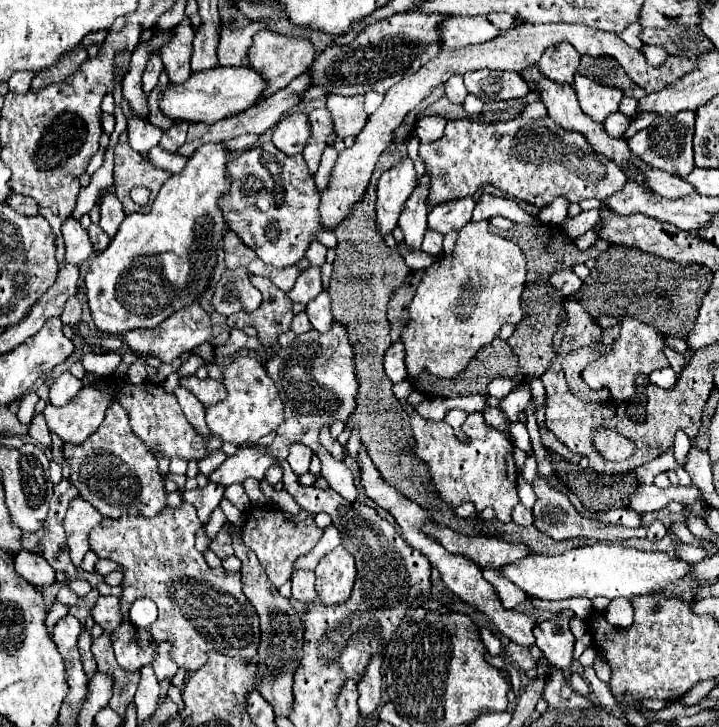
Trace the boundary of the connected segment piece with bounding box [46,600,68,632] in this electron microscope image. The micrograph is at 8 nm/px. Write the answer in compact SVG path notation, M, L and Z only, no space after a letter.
M54 600L52 606L50 606L50 610L48 610L48 614L46 614L46 626L48 626L48 630L52 632L54 630L54 624L60 618L64 618L66 614L68 614L68 606L62 604L62 602L58 602L58 600Z

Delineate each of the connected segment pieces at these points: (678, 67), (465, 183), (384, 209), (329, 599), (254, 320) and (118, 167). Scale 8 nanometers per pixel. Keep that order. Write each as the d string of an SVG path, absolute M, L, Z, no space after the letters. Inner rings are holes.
M522 24L522 26L518 26L518 30L514 30L514 34L504 34L502 38L498 38L498 42L486 42L482 46L466 46L466 48L458 48L458 50L442 50L436 58L432 58L428 64L424 64L418 72L410 74L410 78L402 78L402 82L394 84L394 88L388 90L382 106L368 118L368 124L364 126L362 134L356 136L356 140L350 148L340 152L340 156L332 168L328 186L322 192L322 202L320 202L322 228L334 230L344 218L348 218L352 208L364 198L370 176L374 172L374 166L376 166L380 154L392 142L394 130L402 124L404 116L410 110L414 110L414 106L418 106L430 94L432 88L448 82L448 78L452 78L456 74L466 74L466 72L482 70L482 68L518 72L518 70L522 70L522 66L530 66L530 62L536 64L546 48L550 48L562 40L568 40L580 54L616 58L622 64L622 68L626 70L626 74L632 78L632 82L642 86L648 94L670 86L672 82L682 78L682 74L688 74L690 70L694 70L694 62L688 58L682 58L682 56L670 56L666 66L652 68L646 64L646 60L642 58L642 54L638 50L628 48L628 44L622 42L614 32L602 32L602 30L594 30L594 28L580 26L580 24L538 24L538 26Z
M542 102L526 104L524 110L514 120L508 122L482 124L468 118L452 120L446 124L444 136L432 144L420 144L418 154L426 166L426 174L430 176L428 204L432 206L472 196L476 190L484 188L486 184L492 184L502 192L510 194L512 198L524 200L536 208L548 206L558 196L564 196L568 202L580 202L586 198L602 200L608 198L610 194L616 194L626 184L626 174L622 174L618 166L606 162L602 154L594 154L594 150L590 150L590 144L586 144L586 138L582 138L582 134L562 130L562 126L550 120Z
M410 158L380 176L376 200L376 228L380 238L386 238L398 226L398 216L414 188L416 170Z
M338 546L330 554L326 554L318 562L314 572L316 572L316 590L322 604L334 606L350 598L350 590L356 580L356 566L354 556L344 546Z
M252 276L254 286L258 286L258 290L262 290L264 302L258 310L254 312L240 312L240 314L232 314L228 316L228 326L232 328L244 328L244 326L252 326L258 332L258 340L262 346L274 346L276 338L290 330L290 322L292 322L292 300L288 298L288 294L280 288L276 288L268 278L262 276Z
M116 142L114 146L114 186L116 198L124 206L124 214L142 212L144 208L134 204L130 198L130 190L134 186L146 186L152 190L152 200L158 196L162 184L172 176L172 172L162 170L142 158L136 150L130 148L128 142Z

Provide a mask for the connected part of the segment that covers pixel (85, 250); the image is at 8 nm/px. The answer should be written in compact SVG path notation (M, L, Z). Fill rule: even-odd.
M72 216L62 224L62 236L66 242L66 262L68 264L82 264L86 258L90 258L92 242L88 238L88 232L80 226L78 220Z

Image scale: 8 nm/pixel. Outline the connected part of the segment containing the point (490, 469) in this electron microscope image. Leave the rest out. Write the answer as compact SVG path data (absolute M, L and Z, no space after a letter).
M410 412L410 422L416 438L416 454L430 466L430 474L434 476L434 486L442 498L446 498L454 508L462 502L474 502L476 512L484 508L492 508L496 512L496 520L510 522L510 510L520 502L516 492L516 464L512 458L510 440L488 426L482 414L468 414L462 424L462 432L470 436L470 442L464 444L456 438L452 426L444 420L432 422L424 420L416 412Z

